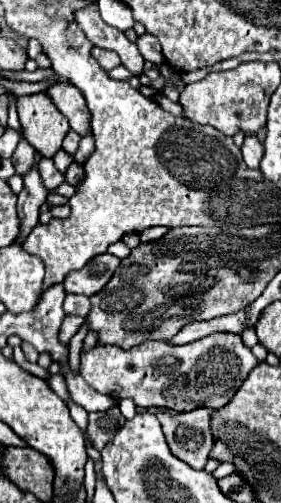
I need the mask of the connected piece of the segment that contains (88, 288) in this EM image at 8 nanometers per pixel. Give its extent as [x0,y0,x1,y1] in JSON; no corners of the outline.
[64,253,120,295]

